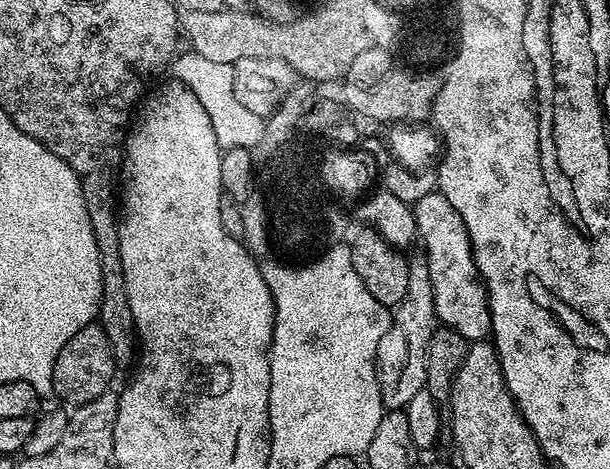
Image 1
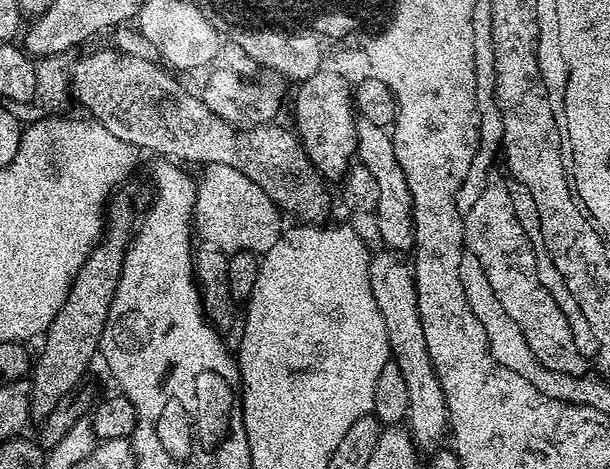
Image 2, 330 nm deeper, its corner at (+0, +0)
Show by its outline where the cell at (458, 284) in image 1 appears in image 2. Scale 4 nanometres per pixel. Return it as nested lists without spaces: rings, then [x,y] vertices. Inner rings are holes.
[[[357,115],[355,119],[357,128],[355,157],[377,179],[378,206],[375,207],[372,216],[376,219],[376,230],[383,243],[381,245],[387,251],[404,254],[404,251],[411,251],[415,245],[413,198],[410,196],[410,188],[406,183],[406,174],[403,173],[402,166],[396,158],[391,135],[386,134],[381,125],[370,122],[370,118]]]

